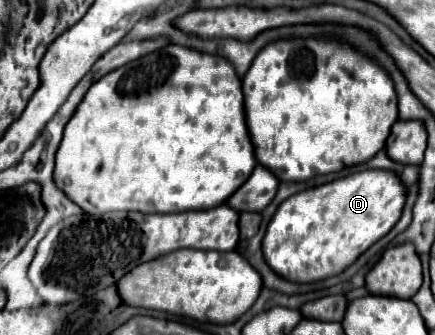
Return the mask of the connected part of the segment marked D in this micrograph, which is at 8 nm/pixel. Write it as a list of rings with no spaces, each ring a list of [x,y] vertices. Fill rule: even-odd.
[[[366,169],[288,197],[268,225],[264,255],[290,281],[310,283],[342,273],[402,217],[408,187],[394,171]]]

